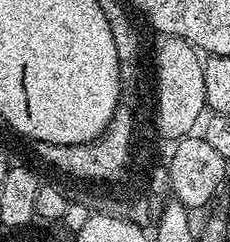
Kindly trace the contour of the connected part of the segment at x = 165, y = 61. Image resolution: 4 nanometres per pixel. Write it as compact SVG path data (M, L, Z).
M165 37L157 49L157 98L163 120L157 125L162 138L180 139L192 134L201 117L201 109L206 108L203 87L203 57L192 45L178 37Z

